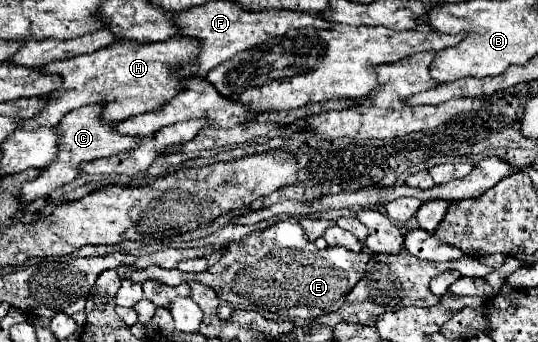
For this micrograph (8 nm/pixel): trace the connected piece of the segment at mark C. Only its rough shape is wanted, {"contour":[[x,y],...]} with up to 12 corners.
{"contour":[[101,105],[57,125],[57,159],[21,185],[33,203],[79,177],[79,165],[139,145],[99,119]]}

